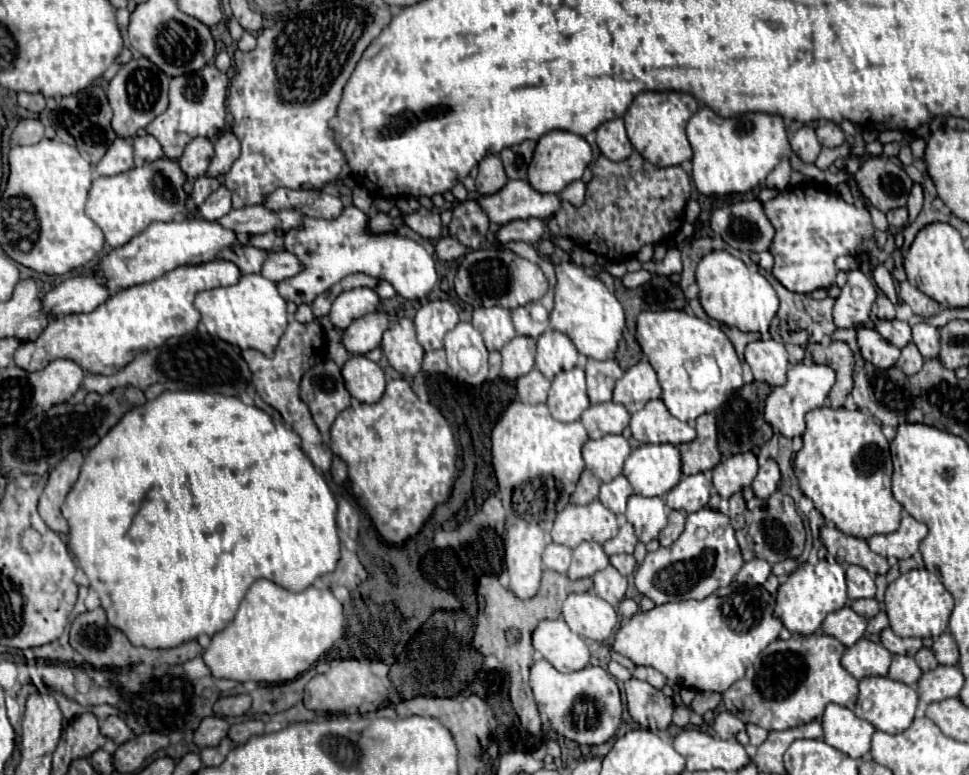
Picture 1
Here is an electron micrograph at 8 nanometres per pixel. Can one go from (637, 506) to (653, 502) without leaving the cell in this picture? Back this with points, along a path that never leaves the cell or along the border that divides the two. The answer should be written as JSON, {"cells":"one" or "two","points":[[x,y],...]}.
{"cells":"one","points":[[645,507]]}

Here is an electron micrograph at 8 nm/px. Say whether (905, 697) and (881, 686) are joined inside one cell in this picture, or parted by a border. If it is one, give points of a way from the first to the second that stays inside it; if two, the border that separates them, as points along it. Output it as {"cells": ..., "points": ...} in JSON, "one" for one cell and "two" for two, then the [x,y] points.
{"cells":"one","points":[[899,692]]}

